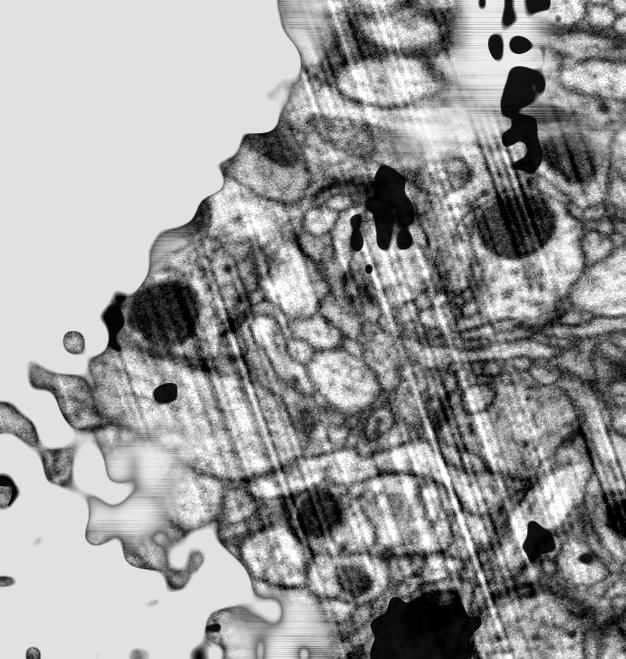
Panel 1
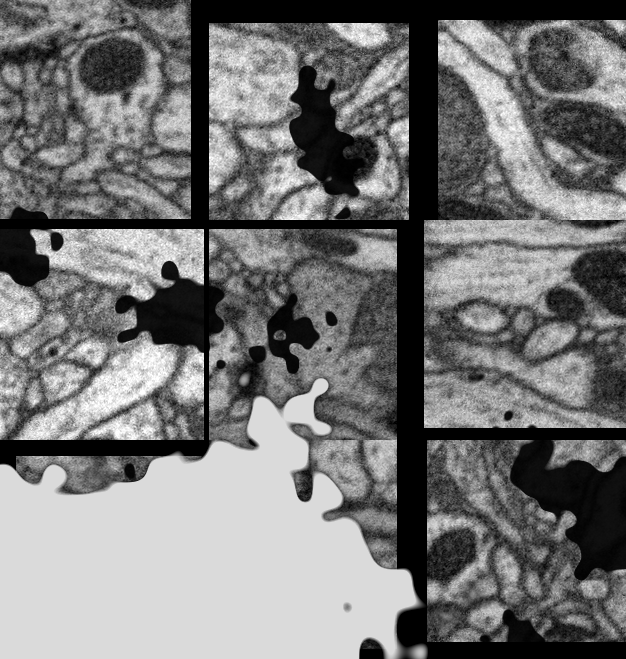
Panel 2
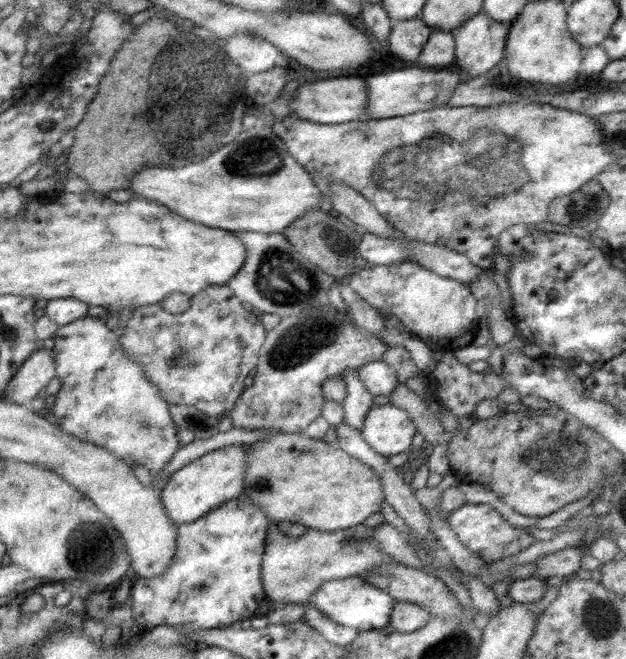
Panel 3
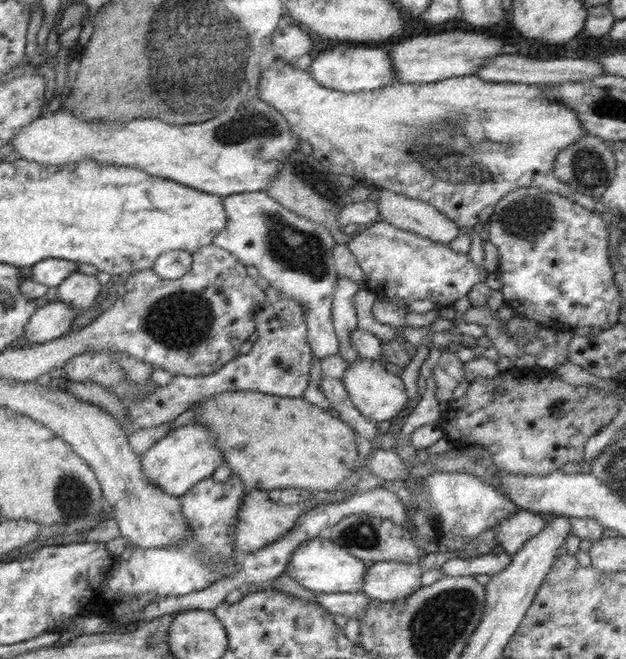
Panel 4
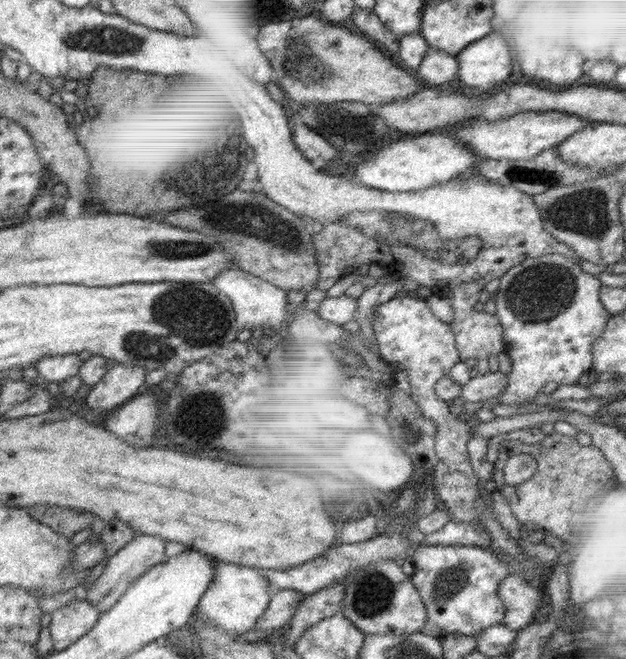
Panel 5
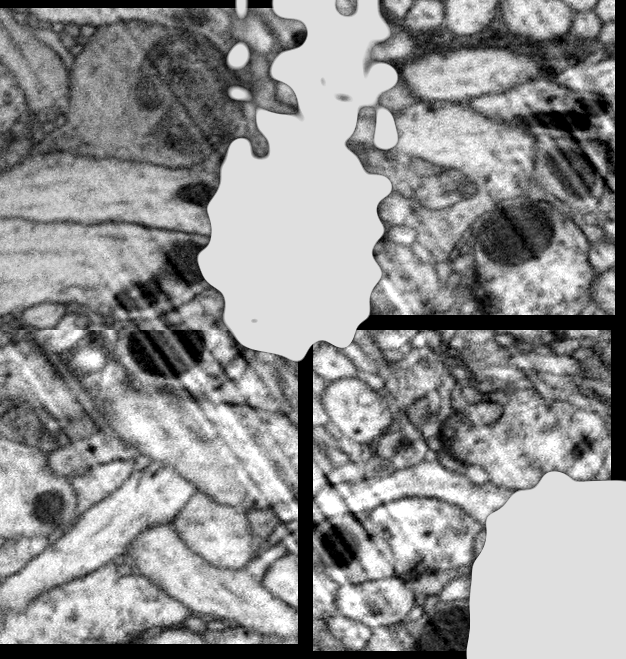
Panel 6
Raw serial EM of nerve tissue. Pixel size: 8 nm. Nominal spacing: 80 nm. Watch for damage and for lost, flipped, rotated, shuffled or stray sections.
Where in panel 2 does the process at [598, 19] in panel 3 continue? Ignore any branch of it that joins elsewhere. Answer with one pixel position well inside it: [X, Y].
[387, 440]

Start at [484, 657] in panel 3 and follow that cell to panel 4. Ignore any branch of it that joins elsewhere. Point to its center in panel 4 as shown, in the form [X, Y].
[509, 594]

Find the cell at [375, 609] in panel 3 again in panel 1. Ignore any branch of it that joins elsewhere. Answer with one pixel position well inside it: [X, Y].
[274, 554]

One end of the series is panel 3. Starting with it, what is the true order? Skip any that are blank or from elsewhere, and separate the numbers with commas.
3, 4, 6, 1, 5, 2

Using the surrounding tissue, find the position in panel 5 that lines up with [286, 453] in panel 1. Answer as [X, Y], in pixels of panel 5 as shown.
[335, 543]

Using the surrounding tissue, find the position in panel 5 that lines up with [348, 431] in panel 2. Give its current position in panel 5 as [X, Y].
[150, 228]

